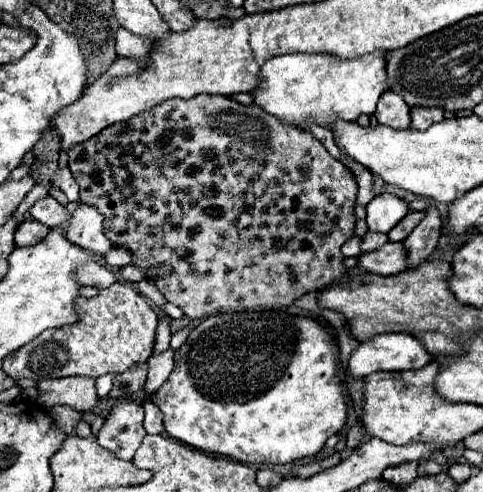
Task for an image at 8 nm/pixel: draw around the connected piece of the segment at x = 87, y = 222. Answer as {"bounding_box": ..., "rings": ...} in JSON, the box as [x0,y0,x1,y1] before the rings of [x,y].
{"bounding_box":[67,203,111,253],"rings":[[[79,203],[67,225],[67,239],[87,251],[107,253],[111,249],[109,239],[103,235],[103,215],[85,203]]]}

